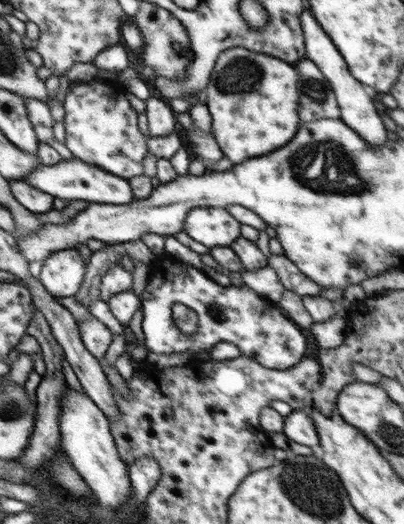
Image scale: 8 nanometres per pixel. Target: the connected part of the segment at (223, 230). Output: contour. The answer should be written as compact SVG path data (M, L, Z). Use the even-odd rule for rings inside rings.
M206 206L188 212L183 230L206 247L228 247L241 236L240 225L226 208Z

